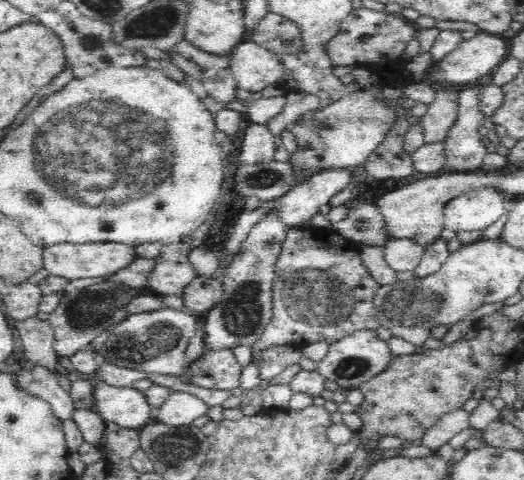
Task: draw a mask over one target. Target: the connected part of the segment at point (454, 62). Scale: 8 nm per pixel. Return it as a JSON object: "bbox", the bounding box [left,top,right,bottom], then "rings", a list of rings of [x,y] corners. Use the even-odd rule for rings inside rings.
{"bbox":[435,32,508,84],"rings":[[[477,32],[471,39],[463,39],[455,50],[435,65],[449,84],[481,83],[489,79],[507,56],[508,43],[499,35]]]}

